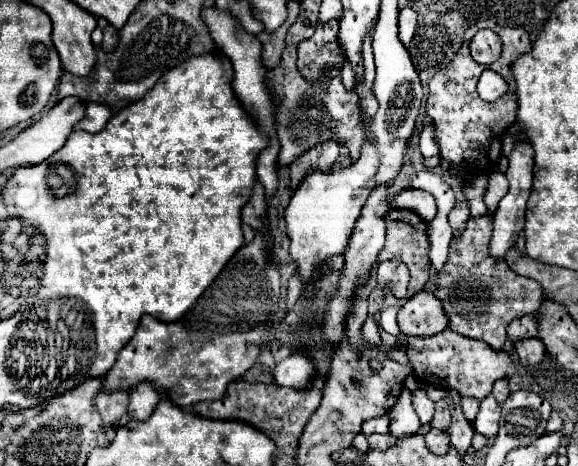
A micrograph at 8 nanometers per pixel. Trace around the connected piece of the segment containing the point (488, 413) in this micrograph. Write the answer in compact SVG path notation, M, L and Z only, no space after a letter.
M486 396L480 402L480 410L474 420L474 428L476 428L476 432L490 438L490 436L498 434L498 422L500 422L500 406L492 396Z

